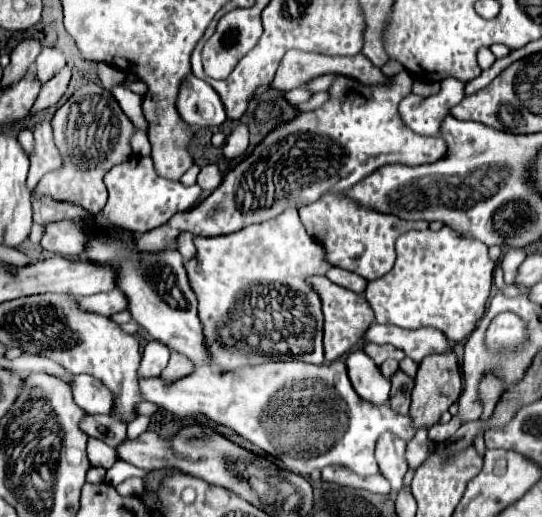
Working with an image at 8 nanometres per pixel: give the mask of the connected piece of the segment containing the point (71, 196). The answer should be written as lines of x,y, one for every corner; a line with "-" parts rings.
87,84
77,90
53,116
53,140
63,156
63,168
49,172
35,188
35,196
51,194
55,200
79,204
93,216
101,214
107,202
103,176
119,162
131,156
131,136
135,132
131,120
123,114
109,90

